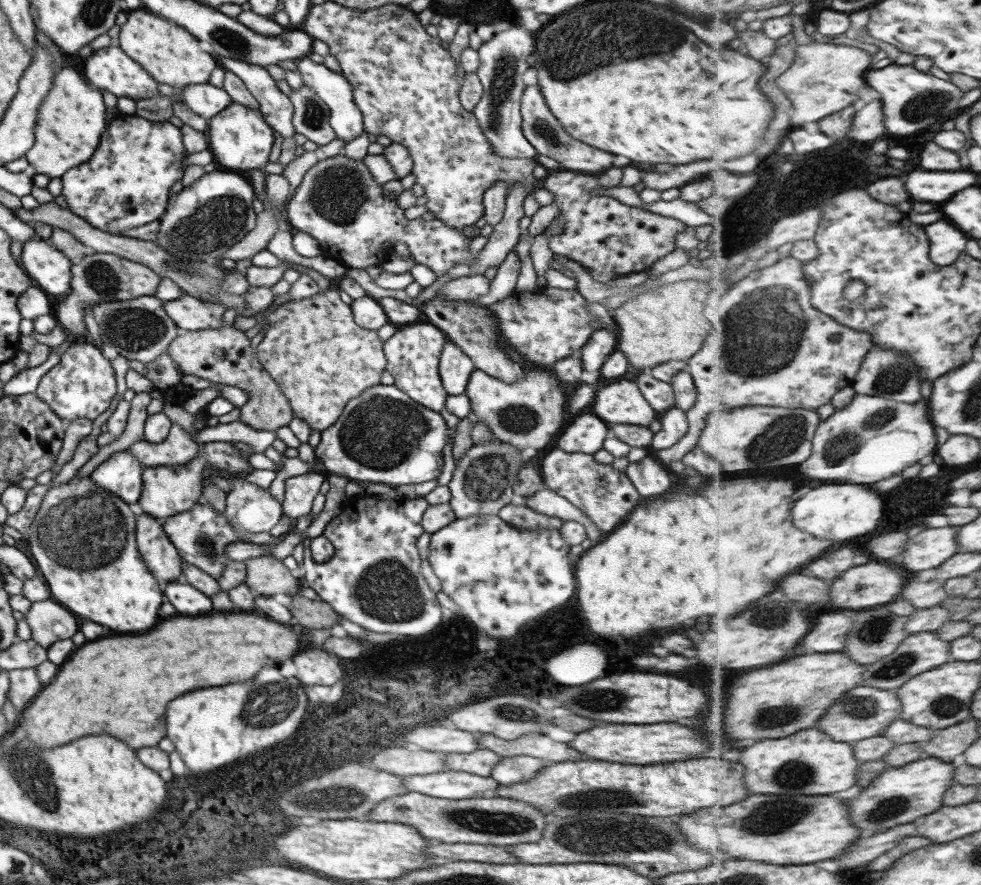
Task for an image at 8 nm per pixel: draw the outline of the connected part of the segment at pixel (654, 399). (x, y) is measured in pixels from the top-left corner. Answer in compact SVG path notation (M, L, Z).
M642 371L636 382L644 398L659 415L675 406L676 399L671 383L654 378L649 371Z

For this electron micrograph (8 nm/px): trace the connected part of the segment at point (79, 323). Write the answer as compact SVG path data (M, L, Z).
M110 253L86 254L78 263L71 266L71 290L72 294L56 308L56 324L62 326L66 332L82 336L86 328L82 309L91 308L93 304L102 301L123 301L140 298L141 296L153 296L161 281L161 276L140 264L118 255Z

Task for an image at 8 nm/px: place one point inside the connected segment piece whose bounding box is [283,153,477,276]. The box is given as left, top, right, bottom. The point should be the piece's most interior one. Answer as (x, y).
(338, 203)

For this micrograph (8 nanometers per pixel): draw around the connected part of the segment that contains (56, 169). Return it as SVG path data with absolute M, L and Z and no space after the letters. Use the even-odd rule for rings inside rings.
M68 67L54 77L52 90L40 106L38 124L34 128L36 144L25 154L36 173L46 174L50 179L58 178L70 168L90 160L96 152L98 140L106 128L106 112L102 93L92 90L86 81L80 72Z

